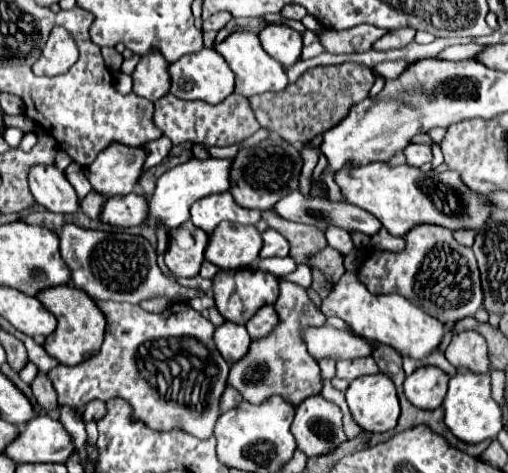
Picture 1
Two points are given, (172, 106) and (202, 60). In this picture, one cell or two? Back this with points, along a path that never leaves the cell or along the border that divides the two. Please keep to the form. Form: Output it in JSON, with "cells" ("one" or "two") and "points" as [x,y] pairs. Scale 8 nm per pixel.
{"cells":"two","points":[[170,92],[182,100],[203,100],[211,105],[221,103],[221,101],[224,101],[235,92]]}

